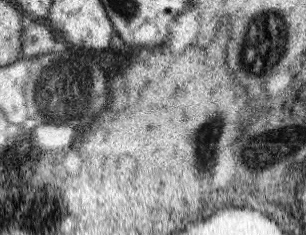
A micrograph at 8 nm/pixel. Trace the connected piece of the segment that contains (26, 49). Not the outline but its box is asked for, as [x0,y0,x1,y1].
[20,16,60,58]

